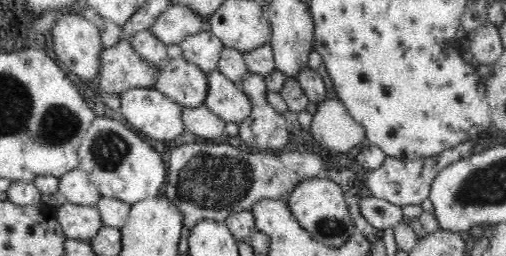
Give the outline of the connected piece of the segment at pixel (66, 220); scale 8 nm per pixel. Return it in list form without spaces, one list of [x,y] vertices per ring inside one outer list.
[[[67,204],[56,209],[56,218],[67,237],[77,240],[91,240],[103,226],[101,214],[95,207]]]

